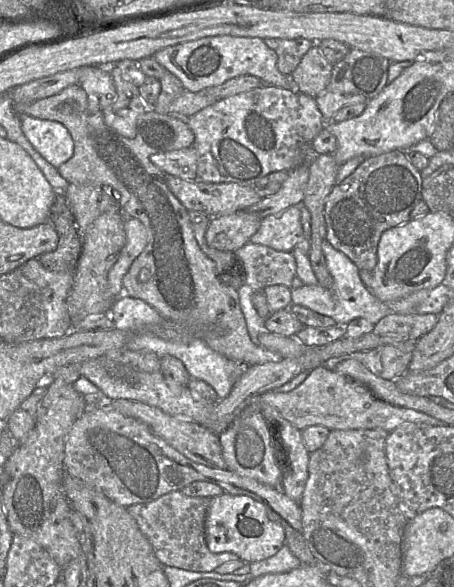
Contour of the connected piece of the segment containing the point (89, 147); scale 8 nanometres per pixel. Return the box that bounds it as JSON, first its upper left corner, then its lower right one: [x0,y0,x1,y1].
[19,85,283,366]

